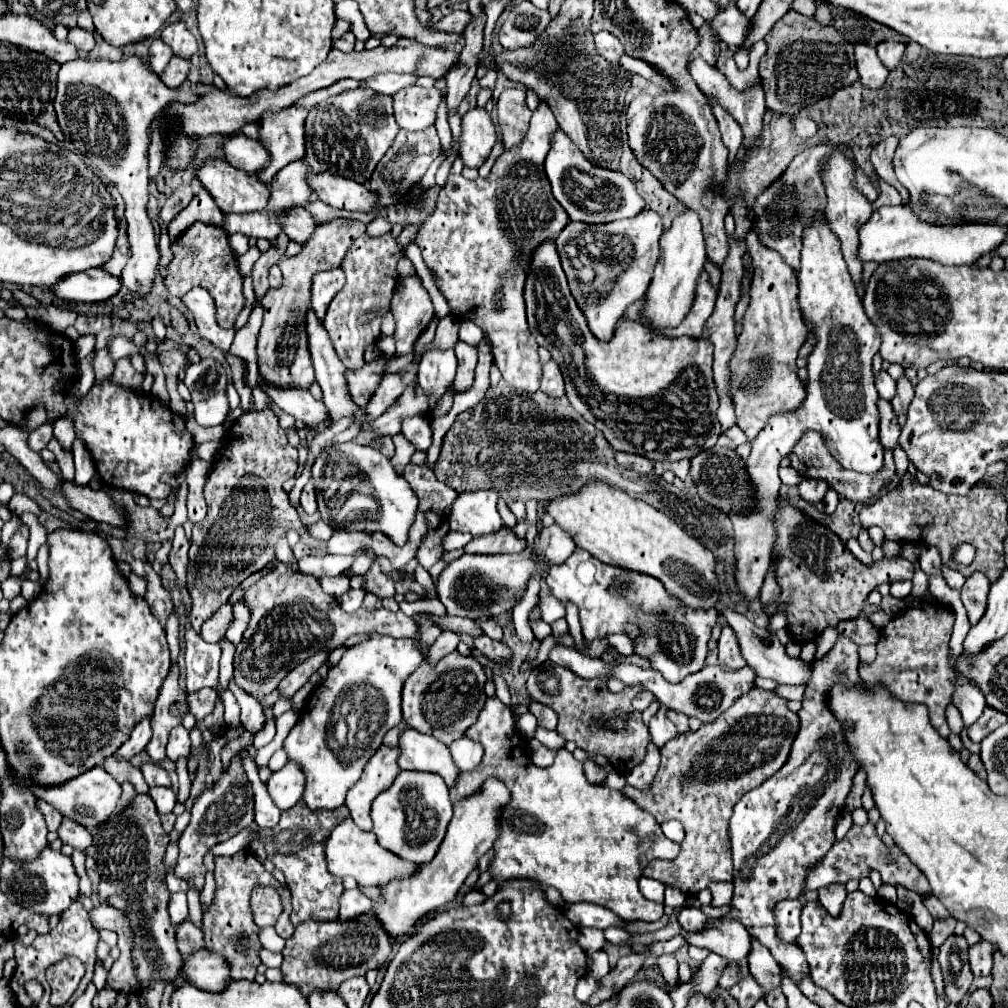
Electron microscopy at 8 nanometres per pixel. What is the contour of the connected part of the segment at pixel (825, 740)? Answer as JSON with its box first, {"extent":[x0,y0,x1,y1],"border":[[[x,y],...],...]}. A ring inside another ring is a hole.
{"extent":[730,636,862,982],"border":[[[844,636],[838,638],[836,646],[820,664],[814,662],[814,674],[804,692],[802,710],[798,712],[800,732],[786,766],[764,784],[744,794],[734,806],[730,820],[734,856],[734,898],[730,914],[746,926],[750,936],[770,950],[794,982],[798,982],[802,974],[808,974],[806,958],[796,944],[786,944],[778,938],[774,906],[786,898],[802,896],[808,870],[834,846],[836,820],[844,810],[844,800],[858,770],[858,760],[846,746],[842,722],[838,722],[828,708],[828,694],[838,674],[848,676],[850,688],[862,682],[858,676],[858,646]]]}

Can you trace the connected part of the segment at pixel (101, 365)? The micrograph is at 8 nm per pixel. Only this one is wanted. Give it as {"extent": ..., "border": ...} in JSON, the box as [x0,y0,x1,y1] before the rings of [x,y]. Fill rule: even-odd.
{"extent":[94,348,114,380],"border":[[[108,348],[96,352],[96,358],[94,358],[94,372],[96,372],[96,380],[108,378],[108,376],[114,372],[114,360],[112,360]]]}

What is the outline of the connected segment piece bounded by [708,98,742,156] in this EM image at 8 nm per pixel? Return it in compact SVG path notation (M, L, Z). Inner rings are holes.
M708 98L710 106L712 106L712 112L718 120L718 126L720 126L720 134L722 134L722 142L726 144L728 152L734 156L738 146L742 144L742 130L740 126L730 118L730 114L726 114L726 110L722 110L722 106L718 106L718 102L712 102L712 98Z

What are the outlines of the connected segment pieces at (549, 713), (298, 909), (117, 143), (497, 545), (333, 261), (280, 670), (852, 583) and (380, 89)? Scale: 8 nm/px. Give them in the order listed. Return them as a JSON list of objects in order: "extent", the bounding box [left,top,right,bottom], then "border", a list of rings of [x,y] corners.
[{"extent":[530,702,558,730],"border":[[[530,702],[530,712],[536,716],[538,720],[538,726],[546,728],[546,730],[556,730],[556,722],[558,722],[558,716],[552,708],[540,704],[540,702]]]},{"extent":[260,800,350,926],"border":[[[300,800],[294,808],[282,812],[282,818],[278,826],[272,830],[260,830],[262,842],[266,846],[268,860],[280,868],[286,876],[286,886],[292,892],[292,906],[294,912],[290,916],[292,924],[298,926],[304,920],[318,920],[318,922],[328,922],[338,918],[338,898],[344,892],[342,880],[334,878],[326,870],[326,856],[324,856],[324,844],[328,840],[328,834],[334,830],[336,824],[346,820],[350,816],[346,806],[340,806],[336,810],[316,810],[314,816],[318,822],[310,822],[310,808]]]},{"extent":[54,56,200,296],"border":[[[126,56],[122,62],[108,62],[108,60],[72,60],[60,66],[58,72],[58,92],[54,98],[56,118],[62,128],[62,132],[74,142],[76,150],[80,150],[84,162],[100,172],[106,180],[110,180],[122,194],[126,202],[126,222],[128,222],[128,242],[132,256],[122,272],[122,286],[126,286],[130,292],[136,292],[140,296],[148,296],[152,290],[152,282],[156,278],[156,266],[158,266],[158,248],[156,248],[156,234],[152,228],[152,222],[146,212],[148,202],[148,144],[150,144],[150,122],[154,120],[154,114],[166,106],[166,102],[194,103],[200,95],[189,90],[186,81],[178,89],[170,89],[138,56]]]},{"extent":[464,528,526,554],"border":[[[502,528],[496,530],[492,534],[486,536],[478,536],[474,538],[464,550],[474,554],[474,552],[482,552],[482,554],[502,554],[502,552],[522,552],[526,548],[526,540],[520,540],[514,530],[510,528]]]},{"extent":[258,220,366,388],"border":[[[332,220],[326,224],[318,224],[314,238],[306,242],[302,252],[278,264],[282,270],[282,286],[270,288],[262,298],[264,324],[258,336],[258,368],[262,370],[262,376],[268,382],[276,382],[276,386],[306,386],[306,388],[310,386],[314,378],[314,368],[308,350],[306,312],[310,310],[312,278],[320,270],[340,266],[352,242],[364,232],[366,226],[354,220]]]},{"extent":[234,562,418,698],"border":[[[274,562],[270,572],[246,590],[242,600],[250,610],[250,622],[234,654],[234,682],[252,698],[274,692],[280,680],[300,662],[320,650],[338,648],[352,634],[376,632],[392,638],[410,638],[418,632],[412,618],[404,612],[388,612],[386,608],[376,612],[364,608],[358,608],[354,614],[344,612],[314,576],[300,572],[298,562]]]},{"extent":[776,500,914,642],"border":[[[778,500],[776,512],[776,546],[780,554],[776,564],[776,580],[782,588],[778,604],[784,604],[788,632],[794,642],[810,642],[818,638],[826,626],[836,626],[842,620],[854,620],[863,611],[868,594],[882,582],[912,580],[914,564],[902,556],[874,562],[874,568],[858,562],[842,540],[830,528],[808,520],[798,508]]]},{"extent":[362,74,418,96],"border":[[[378,74],[374,78],[368,78],[362,88],[370,88],[378,94],[394,96],[402,88],[412,86],[416,82],[416,78],[418,78],[418,74]]]}]

